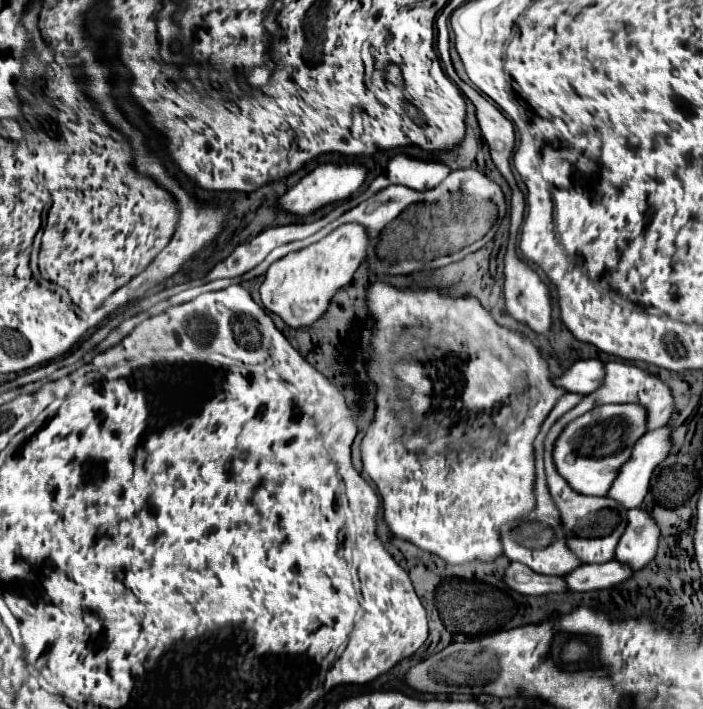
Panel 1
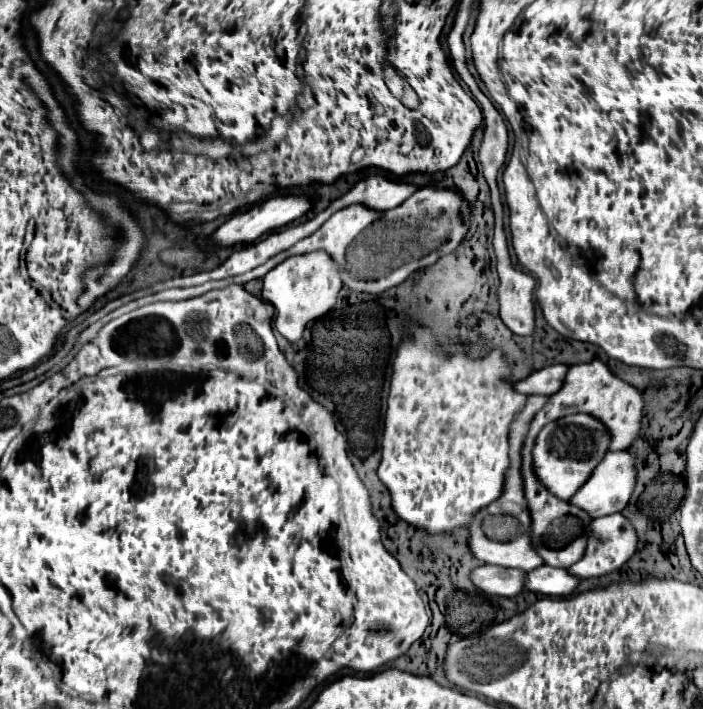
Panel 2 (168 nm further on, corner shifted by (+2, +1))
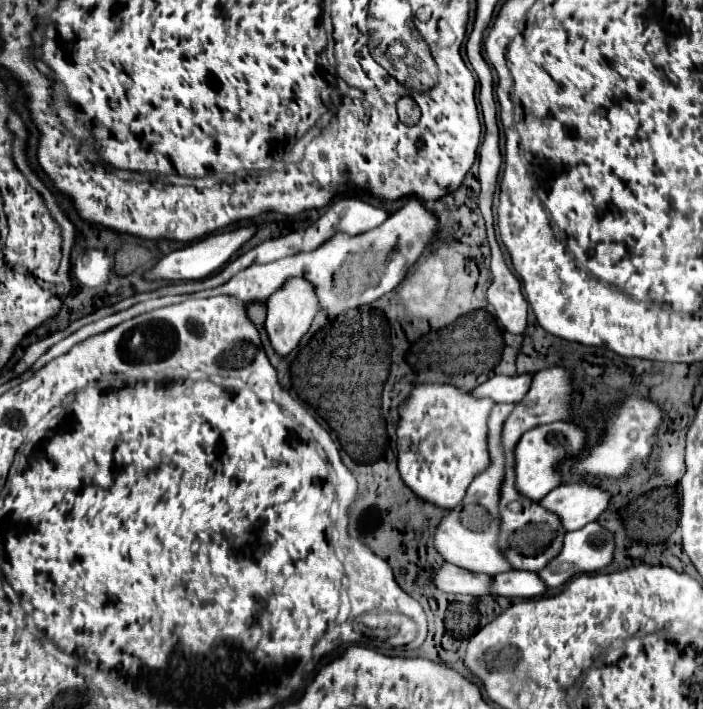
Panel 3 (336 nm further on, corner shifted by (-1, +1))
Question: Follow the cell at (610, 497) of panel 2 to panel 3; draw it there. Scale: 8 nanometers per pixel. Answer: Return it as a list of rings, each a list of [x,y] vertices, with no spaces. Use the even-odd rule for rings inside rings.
[[[572,483],[552,489],[538,501],[538,505],[554,513],[564,529],[576,531],[598,519],[598,515],[608,507],[608,497],[604,497],[604,491],[588,483]]]

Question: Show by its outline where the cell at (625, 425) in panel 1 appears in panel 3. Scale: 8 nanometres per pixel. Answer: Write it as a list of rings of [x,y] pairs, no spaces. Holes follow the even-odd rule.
[[[556,421],[556,423],[538,425],[534,429],[528,429],[514,447],[516,491],[532,501],[538,501],[540,497],[544,497],[544,493],[550,493],[552,489],[556,489],[560,485],[560,475],[556,473],[556,463],[564,457],[580,455],[584,451],[584,441],[586,441],[584,431],[566,421]]]

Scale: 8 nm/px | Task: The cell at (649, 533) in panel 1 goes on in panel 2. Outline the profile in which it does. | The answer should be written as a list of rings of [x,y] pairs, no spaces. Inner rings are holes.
[[[613,513],[613,515],[605,515],[593,521],[593,525],[589,527],[589,545],[585,551],[585,557],[569,567],[569,573],[587,579],[587,577],[601,577],[613,571],[619,571],[637,551],[637,533],[631,525],[631,521],[623,515],[623,513]]]

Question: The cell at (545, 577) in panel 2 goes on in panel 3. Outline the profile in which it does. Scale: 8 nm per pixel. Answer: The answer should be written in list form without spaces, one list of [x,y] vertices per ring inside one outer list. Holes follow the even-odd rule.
[[[506,571],[506,573],[492,575],[490,591],[492,595],[532,599],[542,595],[546,587],[532,571]]]

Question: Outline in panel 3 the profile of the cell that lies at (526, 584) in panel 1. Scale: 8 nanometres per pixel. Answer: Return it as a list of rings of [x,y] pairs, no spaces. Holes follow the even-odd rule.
[[[442,563],[434,571],[434,585],[444,593],[462,595],[488,595],[488,575],[472,573],[450,563]]]

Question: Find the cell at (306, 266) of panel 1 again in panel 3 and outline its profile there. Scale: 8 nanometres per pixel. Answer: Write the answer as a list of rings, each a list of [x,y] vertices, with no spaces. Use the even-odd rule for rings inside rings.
[[[288,281],[288,285],[284,285],[284,289],[278,289],[270,299],[268,299],[268,315],[266,315],[266,333],[268,333],[268,341],[272,345],[272,349],[276,351],[276,355],[284,357],[288,355],[300,341],[300,337],[308,331],[312,319],[318,313],[318,305],[316,305],[316,297],[312,293],[312,285],[308,285],[306,281]]]

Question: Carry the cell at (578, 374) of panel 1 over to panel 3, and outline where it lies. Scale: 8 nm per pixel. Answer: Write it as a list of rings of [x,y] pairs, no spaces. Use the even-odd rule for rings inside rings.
[[[496,375],[482,385],[474,387],[470,393],[476,399],[492,399],[496,403],[516,403],[524,393],[528,391],[528,375],[514,375],[514,377],[504,377]]]

